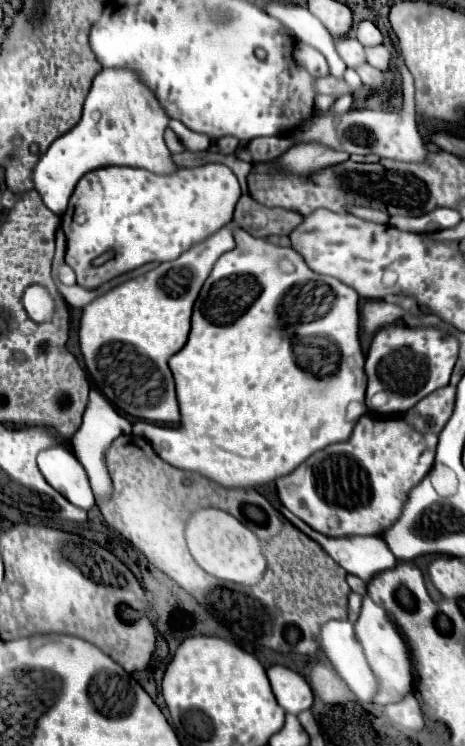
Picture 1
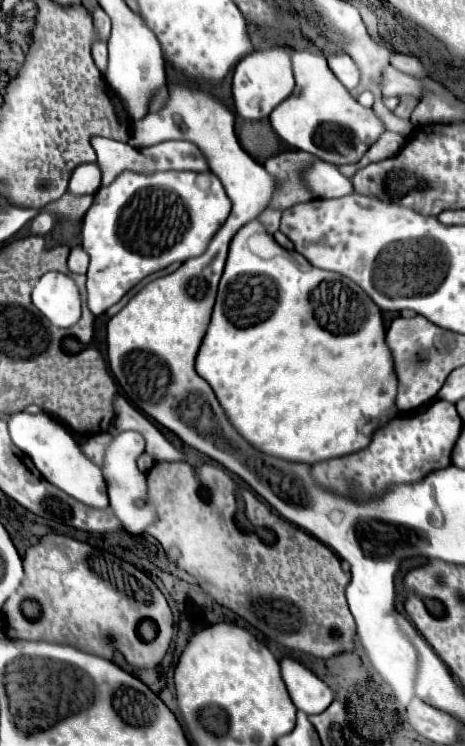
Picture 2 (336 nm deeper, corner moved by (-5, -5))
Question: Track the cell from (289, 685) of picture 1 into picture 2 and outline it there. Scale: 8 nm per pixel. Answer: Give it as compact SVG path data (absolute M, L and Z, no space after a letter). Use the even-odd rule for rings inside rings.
M283 658L281 674L297 710L303 710L305 714L321 714L333 702L333 690L297 660Z

